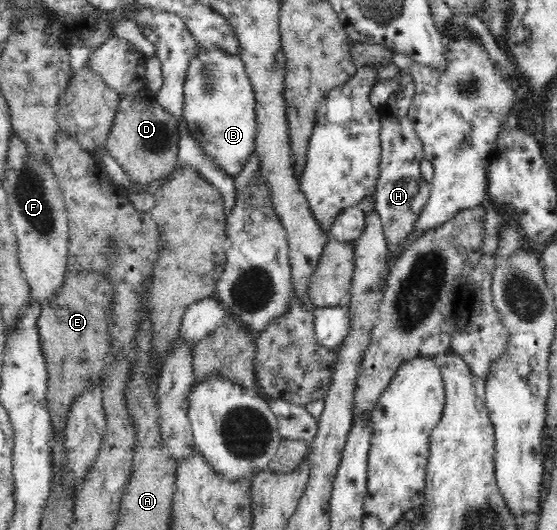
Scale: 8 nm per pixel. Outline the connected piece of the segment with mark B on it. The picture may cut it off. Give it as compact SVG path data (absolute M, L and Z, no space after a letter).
M205 50L192 60L184 79L184 119L189 132L196 138L202 150L216 162L218 168L235 178L255 151L257 134L255 93L240 56L226 54L224 50Z

